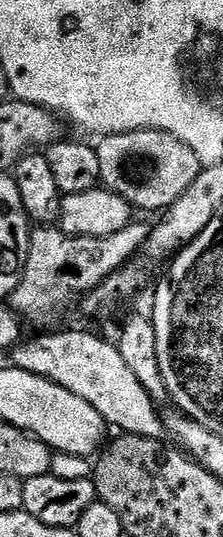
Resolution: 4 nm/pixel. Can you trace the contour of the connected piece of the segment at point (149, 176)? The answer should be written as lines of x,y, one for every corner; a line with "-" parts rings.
132,130
126,134
106,134
96,143
96,148
99,156
100,185
128,200
130,206
138,211
168,210
175,204
175,200
179,200
179,196
187,192
187,188
191,188
191,184
195,184
203,169
199,156
195,156
195,152
191,152
191,148
183,144
183,140
162,130

